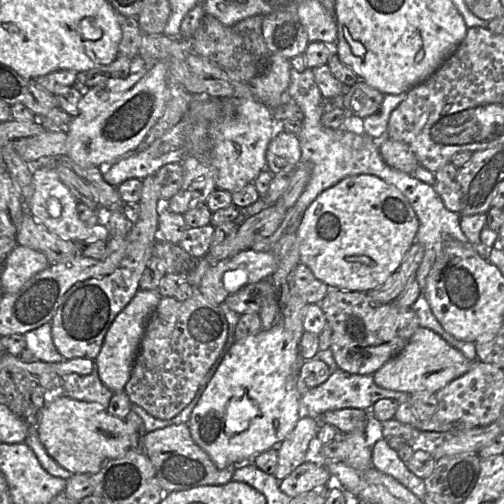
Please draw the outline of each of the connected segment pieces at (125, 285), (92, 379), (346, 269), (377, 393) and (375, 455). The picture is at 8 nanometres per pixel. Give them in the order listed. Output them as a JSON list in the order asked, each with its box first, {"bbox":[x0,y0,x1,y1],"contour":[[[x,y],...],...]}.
[{"bbox":[50,176,163,360],"contour":[[[148,176],[142,180],[139,205],[139,219],[127,235],[126,254],[116,269],[105,276],[89,278],[73,285],[64,295],[50,321],[53,343],[65,359],[95,360],[113,320],[139,289],[141,276],[152,258],[154,244],[159,238],[158,218],[163,204],[156,191],[154,176]]]},{"bbox":[45,365,114,409],"contour":[[[95,365],[91,374],[81,376],[76,390],[45,391],[45,404],[55,397],[66,396],[75,400],[97,404],[107,409],[113,394],[114,392],[107,388],[100,380],[97,366]]]},{"bbox":[296,174,419,292],"contour":[[[371,174],[348,176],[323,191],[306,209],[296,232],[301,263],[329,288],[368,292],[383,285],[397,270],[416,241],[419,219],[405,195]]]},{"bbox":[299,369,412,418],"contour":[[[337,369],[331,376],[321,385],[310,388],[300,399],[299,417],[318,418],[326,411],[338,410],[343,408],[356,408],[370,411],[372,406],[383,398],[391,398],[399,403],[408,401],[412,393],[394,391],[379,387],[374,382],[373,375],[359,375],[345,372]]]},{"bbox":[371,439,427,501],"contour":[[[380,439],[371,446],[371,464],[380,472],[390,475],[399,483],[408,488],[423,501],[427,493],[425,480],[413,474],[398,456],[397,451],[392,449],[386,439]]]}]

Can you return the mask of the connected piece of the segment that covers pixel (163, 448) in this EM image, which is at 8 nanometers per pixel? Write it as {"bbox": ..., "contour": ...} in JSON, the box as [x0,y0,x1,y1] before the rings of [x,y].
{"bbox":[144,423,252,493],"contour":[[[187,423],[171,425],[146,433],[144,445],[146,455],[155,467],[159,483],[165,493],[226,484],[231,481],[236,469],[252,463],[252,460],[243,460],[219,469],[211,457],[193,440]]]}

